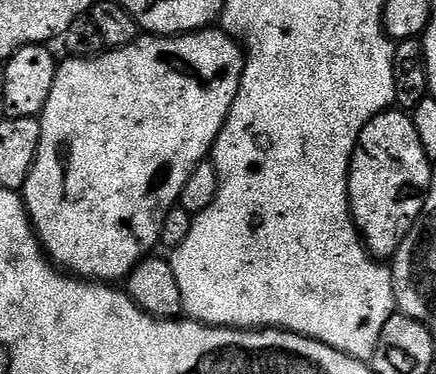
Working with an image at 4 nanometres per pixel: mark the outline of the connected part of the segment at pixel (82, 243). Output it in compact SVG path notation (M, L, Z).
M216 26L201 28L199 32L187 32L181 36L141 35L139 40L121 48L105 50L98 56L64 58L59 61L54 90L50 90L50 98L46 98L46 106L40 113L40 145L34 166L30 170L30 178L26 178L22 189L24 207L28 209L28 219L32 221L32 229L48 257L57 268L77 277L97 282L124 282L128 275L140 263L153 255L160 244L162 222L172 208L177 207L182 186L186 186L186 178L198 165L209 159L212 147L216 145L218 134L234 106L234 98L238 98L238 90L244 73L244 49L239 40Z

